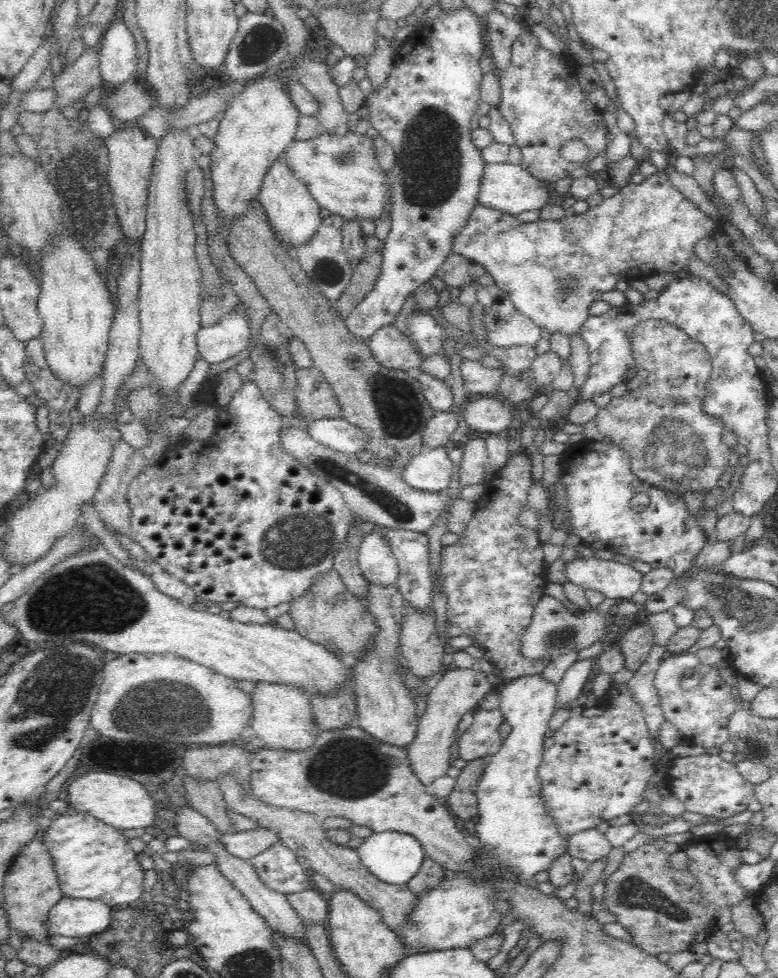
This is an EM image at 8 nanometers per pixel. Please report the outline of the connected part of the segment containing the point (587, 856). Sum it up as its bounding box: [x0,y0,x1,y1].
[567,829,611,863]

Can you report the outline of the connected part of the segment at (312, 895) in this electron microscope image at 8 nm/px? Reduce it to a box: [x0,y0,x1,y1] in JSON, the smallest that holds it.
[287,888,327,927]

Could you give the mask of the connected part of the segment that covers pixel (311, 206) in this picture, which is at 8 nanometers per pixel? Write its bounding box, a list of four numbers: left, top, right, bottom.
[258,156,322,253]

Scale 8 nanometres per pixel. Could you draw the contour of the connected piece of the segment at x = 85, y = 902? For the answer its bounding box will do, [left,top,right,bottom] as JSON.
[47,897,114,936]

